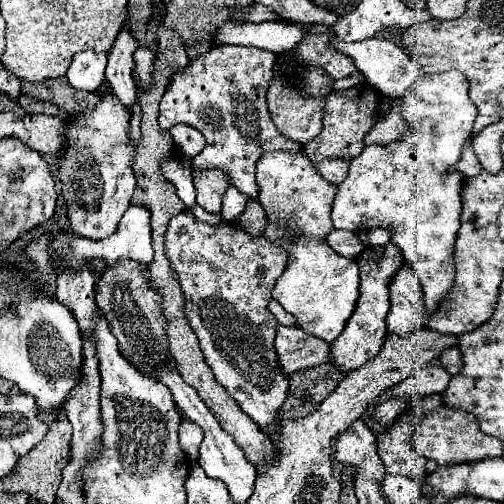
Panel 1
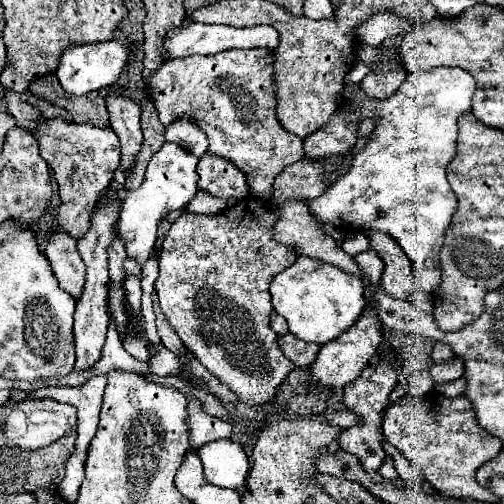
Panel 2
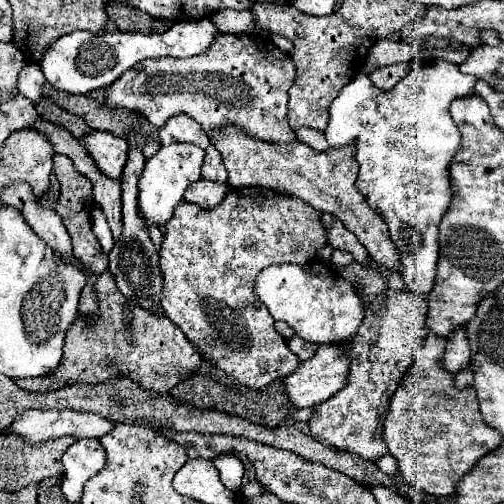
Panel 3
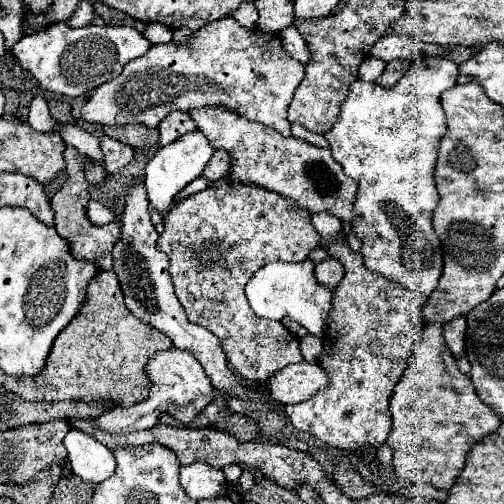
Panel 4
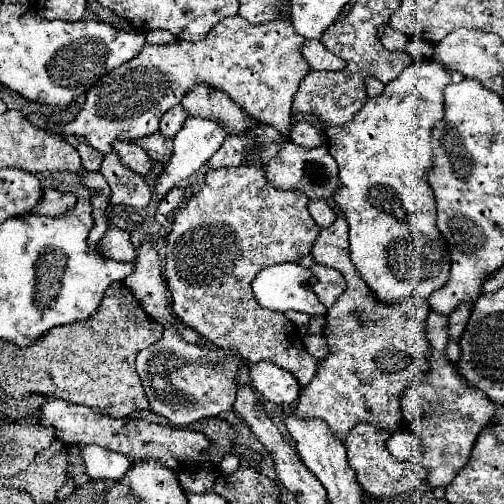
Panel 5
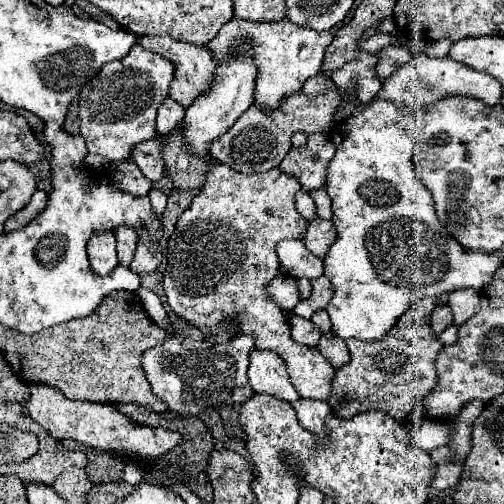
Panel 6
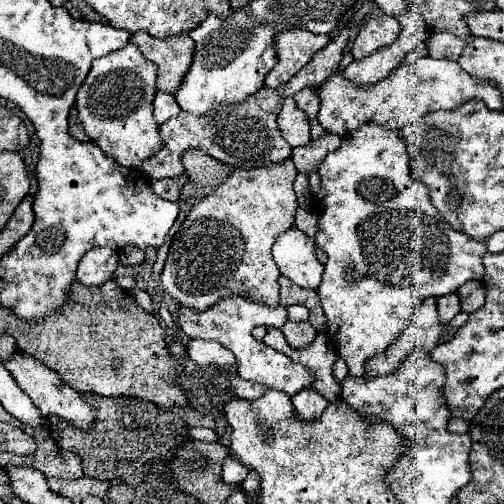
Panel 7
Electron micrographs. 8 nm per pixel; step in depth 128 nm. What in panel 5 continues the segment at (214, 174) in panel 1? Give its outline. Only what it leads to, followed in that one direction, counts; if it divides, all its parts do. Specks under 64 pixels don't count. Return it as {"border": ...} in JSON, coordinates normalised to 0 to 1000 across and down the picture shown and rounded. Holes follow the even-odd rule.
{"border":[[[516,246],[500,262],[452,270],[437,298],[413,317],[413,333],[444,329],[520,329],[548,310],[556,282],[563,282],[540,250]]]}

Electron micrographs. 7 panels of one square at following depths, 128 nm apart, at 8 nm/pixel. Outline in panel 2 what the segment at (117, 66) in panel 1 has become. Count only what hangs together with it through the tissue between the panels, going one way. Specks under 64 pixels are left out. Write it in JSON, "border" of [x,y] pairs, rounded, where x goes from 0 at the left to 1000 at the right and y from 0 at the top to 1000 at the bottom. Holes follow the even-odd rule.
{"border":[[[234,175],[210,190],[210,210],[218,222],[218,254],[242,282],[242,329],[254,341],[262,333],[262,317],[270,298],[282,286],[278,262],[278,210],[242,187],[246,179]]]}

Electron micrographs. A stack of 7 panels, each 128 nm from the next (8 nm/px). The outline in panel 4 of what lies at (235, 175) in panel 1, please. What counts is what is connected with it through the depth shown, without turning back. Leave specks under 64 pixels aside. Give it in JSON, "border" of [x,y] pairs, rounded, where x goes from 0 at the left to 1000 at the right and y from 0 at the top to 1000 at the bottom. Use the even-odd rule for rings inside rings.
{"border":[[[440,36],[397,56],[389,87],[373,95],[345,83],[310,87],[286,111],[262,119],[238,151],[187,179],[163,210],[163,238],[214,250],[286,246],[310,254],[345,218],[381,222],[389,214],[444,210],[560,270],[575,270],[567,222],[599,155],[599,123],[560,99],[552,67],[492,60],[460,36]]]}

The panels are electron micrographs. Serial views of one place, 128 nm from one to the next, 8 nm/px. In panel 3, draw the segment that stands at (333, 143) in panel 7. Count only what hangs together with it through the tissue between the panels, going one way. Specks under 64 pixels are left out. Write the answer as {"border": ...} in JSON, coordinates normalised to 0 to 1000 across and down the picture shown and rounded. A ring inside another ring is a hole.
{"border":[[[448,250],[433,262],[425,262],[417,270],[417,282],[425,286],[425,294],[440,306],[444,329],[452,337],[454,365],[462,373],[510,371],[534,377],[560,377],[571,389],[587,389],[595,397],[603,397],[607,405],[623,409],[635,421],[655,421],[667,433],[675,433],[683,440],[683,448],[714,476],[714,484],[726,488],[726,496],[734,500],[738,516],[754,528],[766,532],[774,540],[790,540],[794,544],[794,500],[782,488],[782,480],[774,476],[770,452],[762,444],[762,437],[726,405],[722,389],[706,377],[702,361],[710,349],[710,321],[706,321],[706,298],[698,286],[679,290],[679,294],[655,294],[647,302],[623,302],[619,294],[607,294],[607,286],[599,282],[579,282],[567,290],[548,290],[548,286],[532,286],[532,282],[512,282],[504,274],[492,274],[476,254],[468,250]]]}

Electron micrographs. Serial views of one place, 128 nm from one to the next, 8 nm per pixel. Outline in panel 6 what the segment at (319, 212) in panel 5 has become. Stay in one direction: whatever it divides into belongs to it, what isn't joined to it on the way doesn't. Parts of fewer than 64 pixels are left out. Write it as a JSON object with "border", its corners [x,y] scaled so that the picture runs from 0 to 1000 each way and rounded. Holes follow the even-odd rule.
{"border":[[[595,377],[595,381],[587,385],[587,413],[591,413],[591,421],[595,421],[607,437],[627,437],[627,429],[631,429],[623,397],[619,397],[615,385],[603,381],[603,377]]]}

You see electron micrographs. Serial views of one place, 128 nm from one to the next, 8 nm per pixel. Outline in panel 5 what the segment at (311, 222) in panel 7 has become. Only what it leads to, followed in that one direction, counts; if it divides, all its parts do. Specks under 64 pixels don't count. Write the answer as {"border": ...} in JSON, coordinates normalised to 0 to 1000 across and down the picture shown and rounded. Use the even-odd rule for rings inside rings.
{"border":[[[671,425],[667,440],[635,460],[619,492],[619,508],[655,532],[667,532],[687,552],[683,583],[651,611],[643,671],[651,679],[651,710],[631,714],[631,734],[619,758],[599,774],[583,825],[599,833],[643,833],[659,865],[675,877],[690,857],[714,841],[738,841],[754,853],[782,861],[794,853],[794,786],[817,762],[817,742],[841,754],[845,710],[853,702],[841,667],[841,643],[853,623],[841,591],[810,587],[782,603],[766,603],[742,587],[734,567],[714,552],[694,516],[690,496],[690,444]],[[770,651],[786,655],[770,663]]]}

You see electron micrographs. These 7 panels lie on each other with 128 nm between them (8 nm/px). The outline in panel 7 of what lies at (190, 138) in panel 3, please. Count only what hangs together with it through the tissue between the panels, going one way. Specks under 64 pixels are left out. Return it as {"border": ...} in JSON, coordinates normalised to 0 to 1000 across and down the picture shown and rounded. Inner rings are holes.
{"border":[[[313,179],[310,194],[306,194],[306,238],[310,238],[313,246],[325,246],[329,238],[353,230],[357,222],[361,222],[361,218],[357,218],[349,194],[345,194],[341,187],[329,187],[329,183],[317,183],[317,179]]]}

